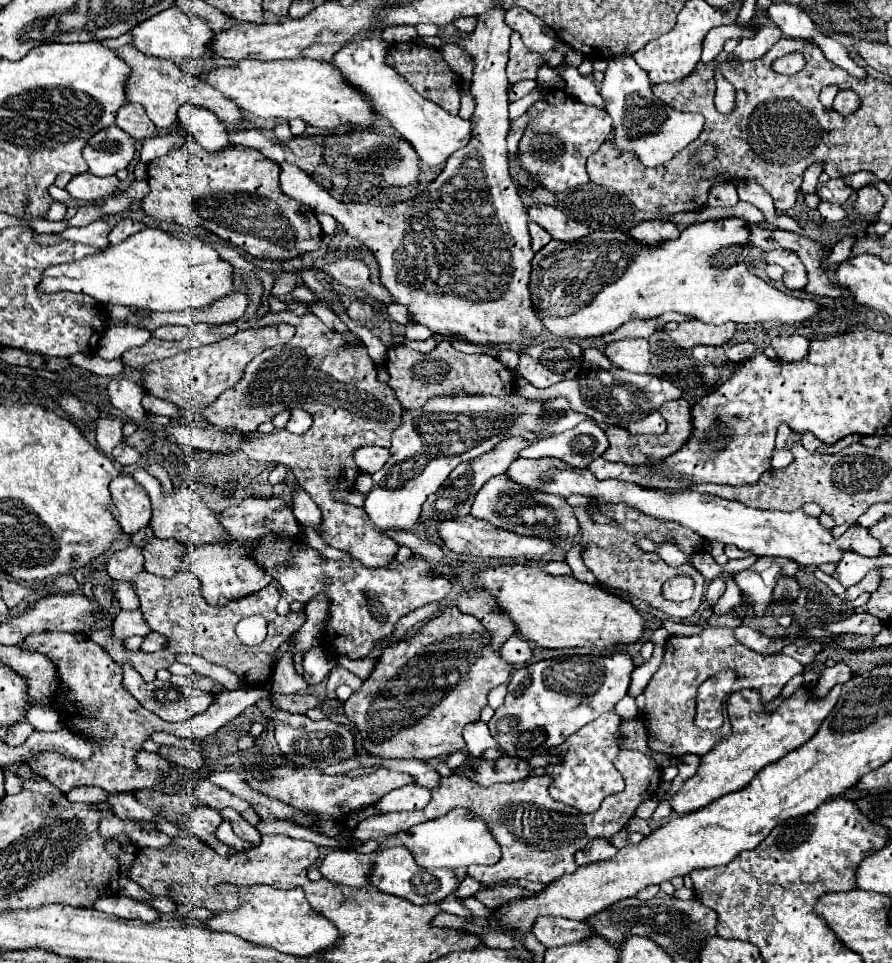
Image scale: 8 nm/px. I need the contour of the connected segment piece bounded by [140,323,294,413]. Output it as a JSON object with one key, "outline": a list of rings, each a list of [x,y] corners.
{"outline":[[[284,323],[260,327],[260,329],[238,331],[236,335],[222,339],[218,343],[204,345],[204,347],[198,347],[198,349],[188,349],[188,351],[182,351],[174,357],[148,363],[144,367],[144,371],[140,371],[142,387],[154,397],[176,403],[178,407],[184,407],[186,411],[200,413],[208,403],[216,401],[220,393],[234,387],[242,379],[246,365],[258,353],[262,353],[268,347],[288,343],[292,339],[292,335],[294,335],[294,327],[284,325]]]}

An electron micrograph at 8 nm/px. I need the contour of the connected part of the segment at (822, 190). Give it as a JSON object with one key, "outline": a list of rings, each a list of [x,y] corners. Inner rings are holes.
{"outline":[[[834,179],[834,181],[828,181],[826,185],[820,185],[818,187],[818,197],[822,201],[830,201],[830,203],[846,203],[848,197],[854,193],[854,189],[850,189],[848,185],[844,185],[842,179]]]}

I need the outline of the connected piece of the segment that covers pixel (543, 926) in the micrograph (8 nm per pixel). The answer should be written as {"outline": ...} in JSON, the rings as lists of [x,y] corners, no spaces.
{"outline":[[[538,917],[534,921],[532,933],[544,947],[570,945],[570,943],[578,943],[578,941],[594,935],[586,923],[570,921],[570,919],[562,919],[562,917]]]}

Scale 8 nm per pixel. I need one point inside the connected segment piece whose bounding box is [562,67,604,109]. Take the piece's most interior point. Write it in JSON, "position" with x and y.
{"position":[583,89]}

